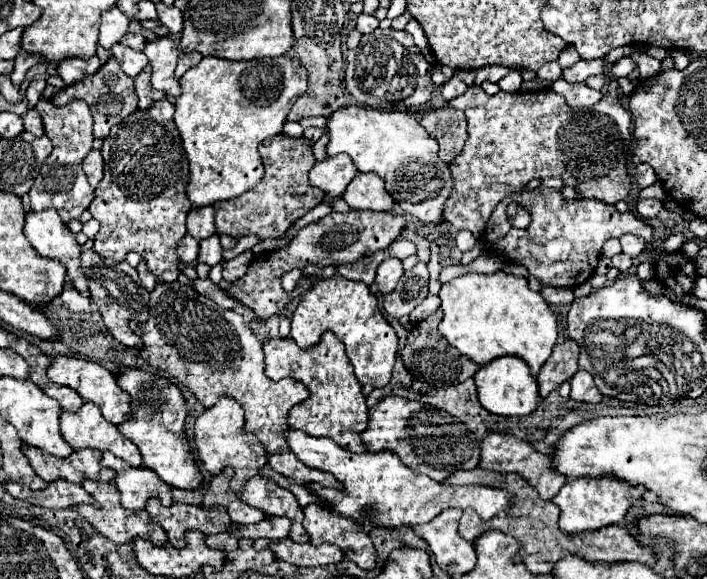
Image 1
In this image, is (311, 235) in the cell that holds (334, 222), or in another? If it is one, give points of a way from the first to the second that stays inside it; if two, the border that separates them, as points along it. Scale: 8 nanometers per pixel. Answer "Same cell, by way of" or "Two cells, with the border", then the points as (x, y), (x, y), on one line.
Same cell, by way of (322, 227)

